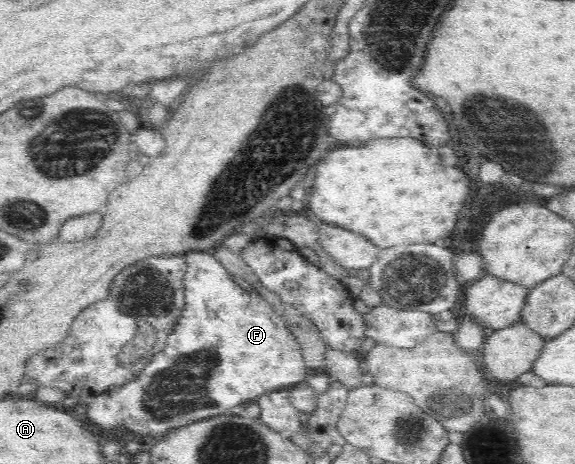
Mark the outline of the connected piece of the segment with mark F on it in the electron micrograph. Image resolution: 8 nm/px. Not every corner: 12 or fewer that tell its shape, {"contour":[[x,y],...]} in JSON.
{"contour":[[213,251],[102,428],[162,438],[313,371],[282,317]]}

